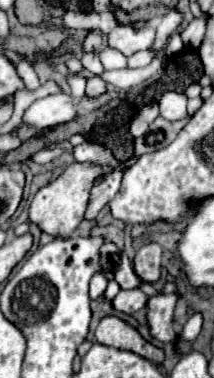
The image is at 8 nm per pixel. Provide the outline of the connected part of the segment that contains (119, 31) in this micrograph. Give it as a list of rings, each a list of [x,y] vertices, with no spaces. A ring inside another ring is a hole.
[[[116,26],[110,32],[110,44],[116,44],[116,48],[124,54],[124,56],[132,56],[140,50],[146,50],[148,44],[152,44],[152,36],[154,36],[154,26],[152,28],[144,28],[140,32],[128,28],[128,26]]]

